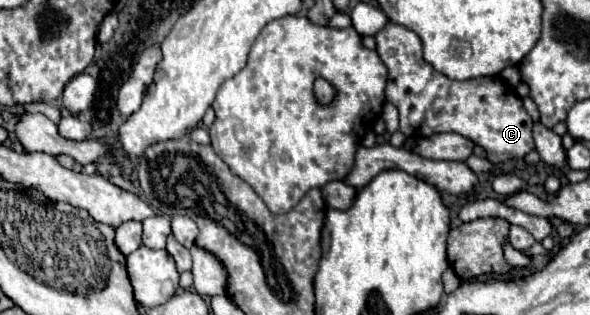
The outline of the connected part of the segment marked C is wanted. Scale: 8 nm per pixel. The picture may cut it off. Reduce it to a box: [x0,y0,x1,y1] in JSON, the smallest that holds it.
[376,22,534,164]

